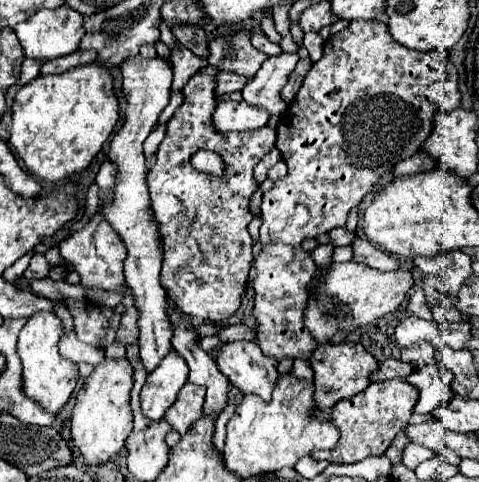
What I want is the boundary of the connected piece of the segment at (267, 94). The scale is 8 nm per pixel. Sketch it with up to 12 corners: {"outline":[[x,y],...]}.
{"outline":[[299,54],[267,58],[243,100],[269,114],[287,110],[281,88]]}

